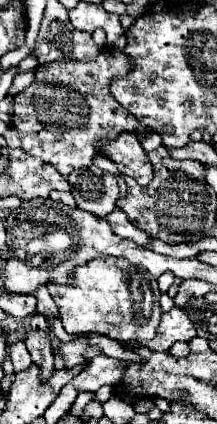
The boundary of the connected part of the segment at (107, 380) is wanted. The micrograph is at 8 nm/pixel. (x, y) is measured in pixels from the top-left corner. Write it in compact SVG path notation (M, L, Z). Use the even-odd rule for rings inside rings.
M97 356L93 364L89 364L89 368L85 368L73 382L73 386L79 392L97 392L101 386L115 386L121 378L125 366L123 362L115 360L115 358L107 358L107 356Z

